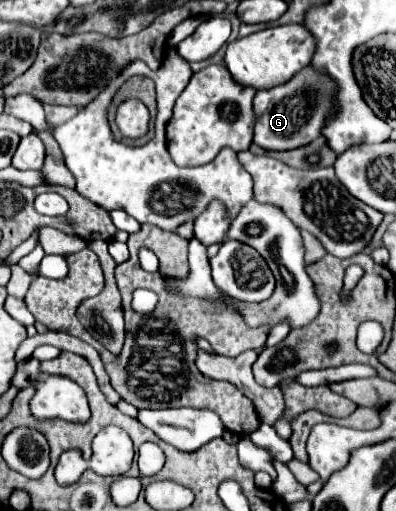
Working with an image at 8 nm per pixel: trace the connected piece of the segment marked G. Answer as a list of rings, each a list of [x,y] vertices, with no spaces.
[[[305,68],[293,76],[287,84],[259,90],[253,98],[255,112],[255,138],[253,142],[265,150],[291,150],[309,144],[319,138],[319,128],[323,128],[323,120],[327,120],[327,112],[331,112],[331,92],[335,84],[323,76],[311,76]]]

